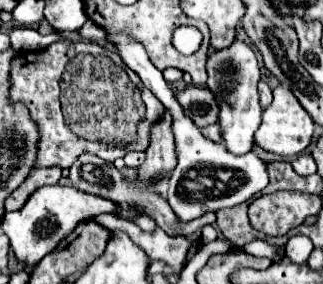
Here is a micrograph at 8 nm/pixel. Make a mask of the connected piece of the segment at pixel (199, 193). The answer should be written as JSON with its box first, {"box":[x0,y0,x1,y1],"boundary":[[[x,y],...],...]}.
{"box":[107,35,269,223],"boundary":[[[115,35],[115,39],[107,39],[107,41],[119,49],[123,63],[127,63],[127,67],[131,67],[141,77],[143,85],[149,91],[153,91],[153,95],[157,95],[157,99],[163,103],[163,107],[173,117],[171,129],[175,135],[177,167],[173,169],[171,179],[169,179],[167,201],[181,223],[193,221],[207,211],[219,211],[219,209],[227,209],[227,207],[245,203],[247,199],[251,199],[255,193],[259,193],[269,183],[265,163],[255,153],[249,151],[245,155],[233,155],[225,149],[223,143],[215,143],[201,135],[201,129],[185,115],[185,111],[179,105],[169,83],[163,79],[163,73],[149,61],[141,43],[135,43],[127,35]]]}

